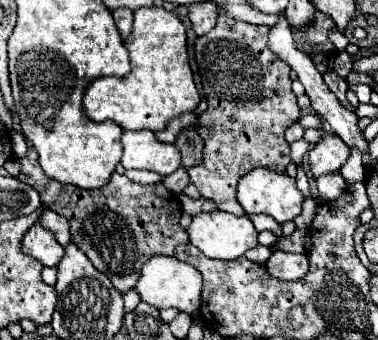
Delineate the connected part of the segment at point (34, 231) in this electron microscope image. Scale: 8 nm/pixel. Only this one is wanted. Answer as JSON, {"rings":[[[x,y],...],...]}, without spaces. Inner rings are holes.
{"rings":[[[39,223],[31,225],[21,239],[21,251],[37,259],[45,267],[57,267],[63,257],[63,247],[55,241],[53,233],[43,229]]]}

